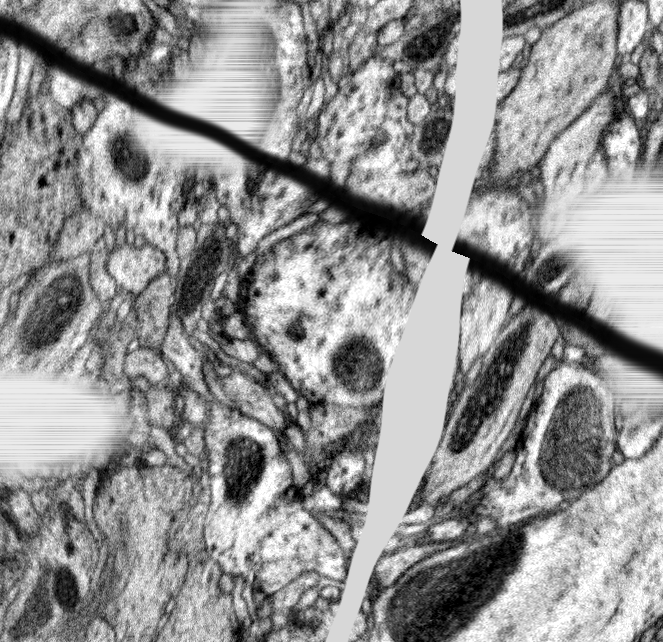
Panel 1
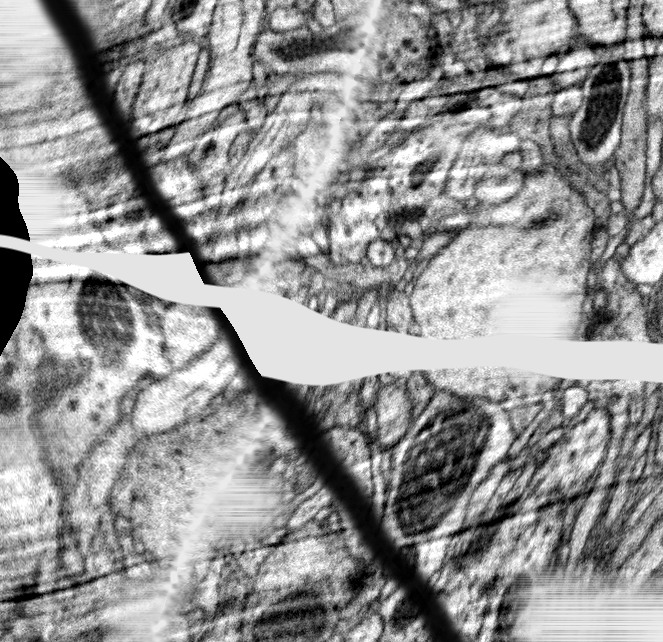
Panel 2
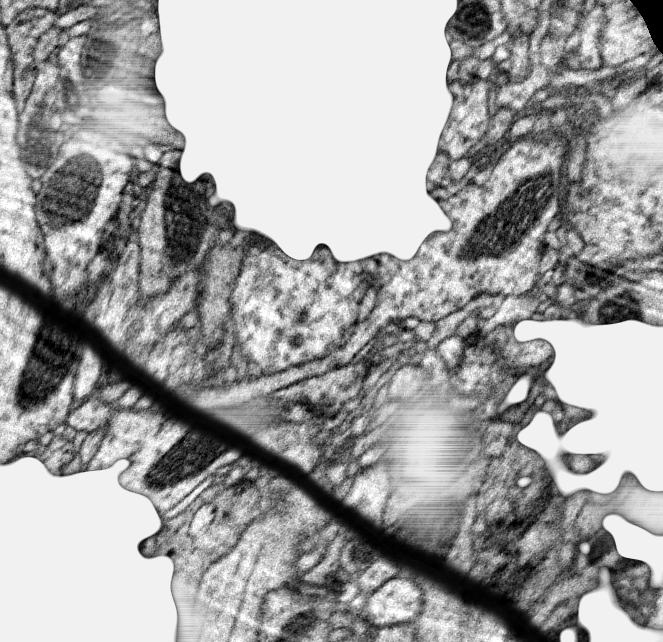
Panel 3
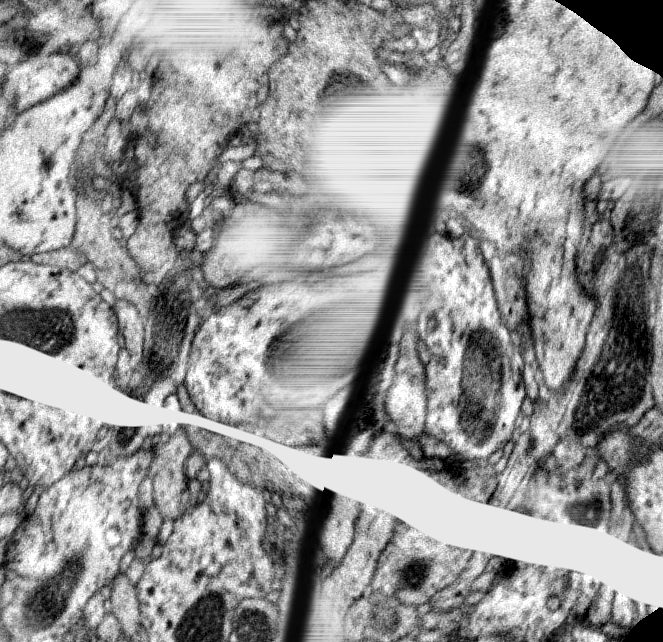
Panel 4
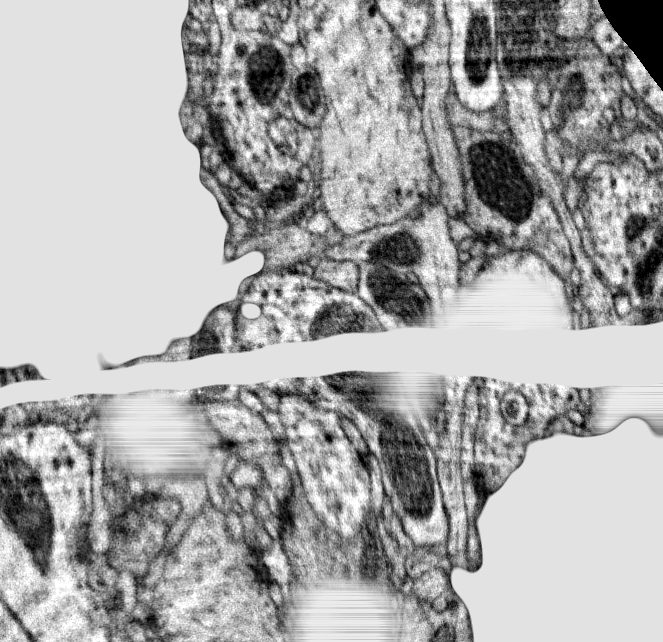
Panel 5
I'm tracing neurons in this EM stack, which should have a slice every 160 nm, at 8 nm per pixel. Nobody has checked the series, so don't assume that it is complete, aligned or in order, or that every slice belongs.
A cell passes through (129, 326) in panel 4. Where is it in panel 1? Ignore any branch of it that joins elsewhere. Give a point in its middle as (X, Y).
(132, 270)

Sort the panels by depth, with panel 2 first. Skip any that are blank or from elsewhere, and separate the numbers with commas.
2, 5, 4, 1, 3

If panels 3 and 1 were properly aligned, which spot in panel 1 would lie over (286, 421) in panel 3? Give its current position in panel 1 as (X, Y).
(238, 366)

